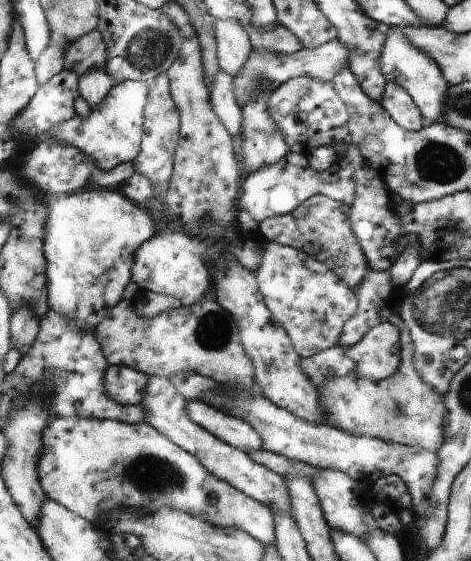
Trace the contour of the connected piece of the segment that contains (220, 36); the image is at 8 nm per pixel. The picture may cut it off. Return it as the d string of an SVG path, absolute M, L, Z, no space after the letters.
M216 19L216 40L220 68L233 78L243 74L253 49L246 27L238 20Z

